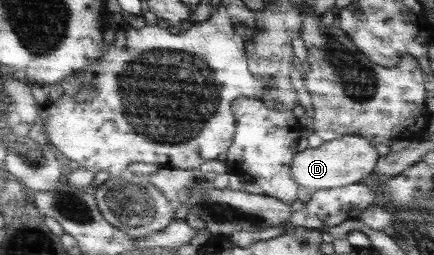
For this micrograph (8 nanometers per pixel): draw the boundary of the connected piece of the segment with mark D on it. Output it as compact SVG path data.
M345 135L322 142L318 148L301 145L289 164L289 176L292 182L300 186L300 189L306 190L308 194L312 194L318 190L338 188L366 180L379 156L365 139L354 135Z

